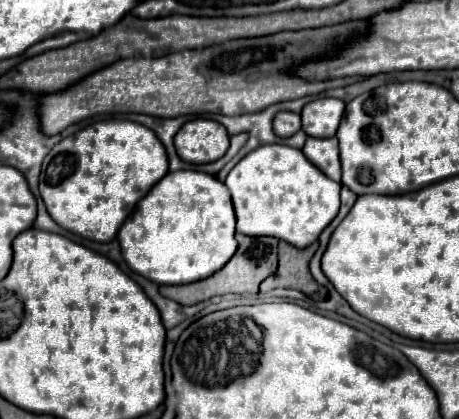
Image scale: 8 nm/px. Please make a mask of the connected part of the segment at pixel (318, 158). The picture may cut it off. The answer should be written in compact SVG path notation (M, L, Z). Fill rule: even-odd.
M308 138L302 152L328 178L340 182L340 158L336 138Z

